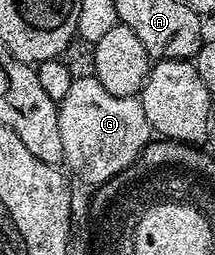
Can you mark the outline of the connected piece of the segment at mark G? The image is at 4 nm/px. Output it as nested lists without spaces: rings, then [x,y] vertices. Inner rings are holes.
[[[90,76],[89,78],[77,78],[72,80],[69,86],[68,93],[65,94],[63,100],[58,101],[59,105],[59,125],[61,126],[61,146],[63,147],[63,164],[69,169],[71,167],[70,175],[72,177],[80,176],[85,183],[91,184],[90,186],[98,186],[105,183],[107,180],[117,175],[119,171],[125,170],[131,163],[133,163],[141,155],[142,150],[147,144],[153,140],[153,133],[151,130],[151,123],[149,118],[145,118],[145,110],[143,109],[142,99],[135,96],[118,96],[117,94],[109,94],[109,90],[105,90],[105,86],[101,86],[101,82],[96,76]]]

